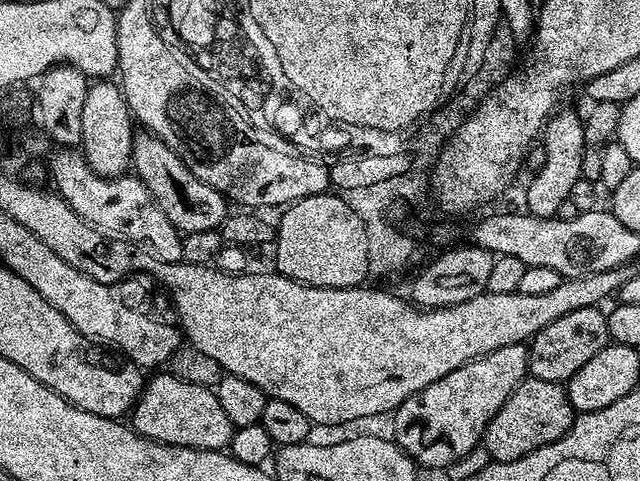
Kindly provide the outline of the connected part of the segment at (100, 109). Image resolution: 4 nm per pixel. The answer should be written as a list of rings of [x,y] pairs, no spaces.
[[[92,81],[88,85],[85,104],[81,108],[81,153],[89,168],[93,168],[93,172],[97,172],[103,178],[117,178],[132,169],[131,153],[137,133],[133,127],[131,110],[127,101],[123,99],[122,89],[112,82]]]

